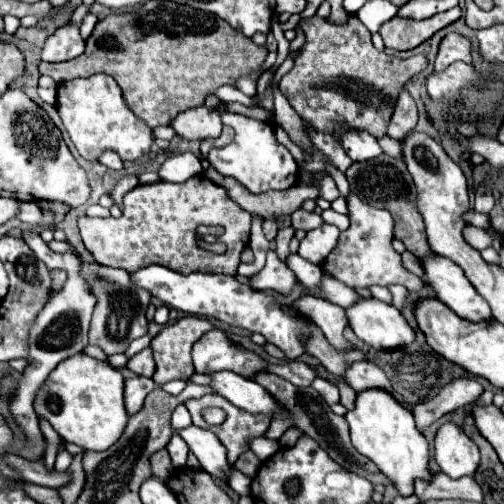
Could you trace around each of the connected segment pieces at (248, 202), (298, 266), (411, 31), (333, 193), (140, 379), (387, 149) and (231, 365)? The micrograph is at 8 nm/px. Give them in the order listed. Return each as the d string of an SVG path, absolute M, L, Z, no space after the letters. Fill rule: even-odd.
M225 178L223 186L227 188L227 194L233 202L237 202L241 208L245 208L247 212L257 212L261 214L265 220L267 218L279 218L283 214L293 214L295 210L301 208L301 204L311 198L317 200L319 198L319 188L315 184L297 184L293 188L289 188L287 192L277 192L277 190L269 190L265 194L249 194L241 184L237 184L237 180L233 178Z
M291 254L287 260L287 266L295 272L295 276L301 280L305 288L315 288L321 282L321 266L311 264L303 260L299 254Z
M455 6L447 12L435 14L427 20L403 20L403 18L395 16L379 28L379 34L385 42L385 48L393 48L399 52L401 50L413 50L419 44L423 44L425 40L429 40L435 32L453 24L459 18L461 18L459 6Z
M323 176L323 178L321 178L321 198L333 202L333 200L337 200L339 196L341 196L341 194L339 194L333 178L331 178L331 176Z
M135 376L125 380L125 410L129 416L137 414L143 408L145 396L155 388L155 382L145 376Z
M383 136L377 142L379 142L379 146L383 148L385 154L389 154L393 158L401 158L401 144L397 140L393 140L391 136Z
M209 330L193 346L195 372L207 370L233 370L245 378L267 372L267 362L255 352L235 346L223 330Z

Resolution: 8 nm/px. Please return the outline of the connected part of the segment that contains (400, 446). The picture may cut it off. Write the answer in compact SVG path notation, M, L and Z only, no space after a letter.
M383 390L359 392L355 410L347 412L345 420L349 424L351 444L355 450L375 462L375 466L391 480L403 498L415 494L413 484L417 480L429 482L433 478L429 470L429 444L417 430L413 414L405 406L401 408L391 394Z

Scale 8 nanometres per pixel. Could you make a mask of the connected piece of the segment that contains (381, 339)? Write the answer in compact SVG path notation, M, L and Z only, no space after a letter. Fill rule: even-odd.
M359 298L345 312L347 324L353 328L353 332L377 350L401 348L415 340L415 332L391 304L375 298Z

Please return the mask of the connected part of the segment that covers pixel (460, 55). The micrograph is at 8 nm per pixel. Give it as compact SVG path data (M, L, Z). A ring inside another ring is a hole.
M449 34L443 42L441 42L441 48L439 48L439 54L437 54L437 60L435 60L435 66L449 66L457 60L463 60L463 62L471 62L471 54L469 54L469 40L459 36L459 34Z

